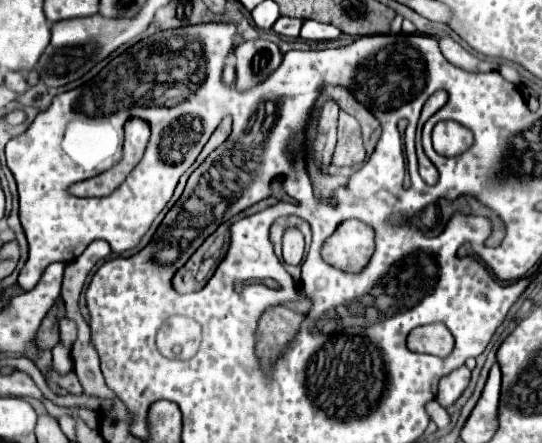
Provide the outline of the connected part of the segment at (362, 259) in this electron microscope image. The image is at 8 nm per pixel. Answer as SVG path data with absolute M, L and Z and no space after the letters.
M360 220L342 222L322 248L324 260L338 268L344 268L346 272L358 272L358 268L368 264L372 252L374 232Z

